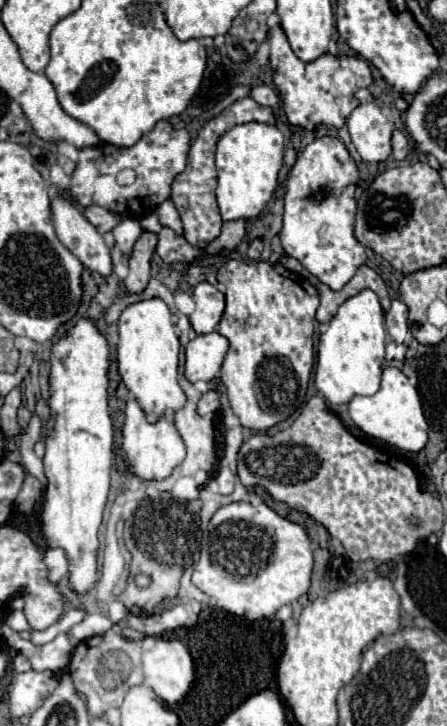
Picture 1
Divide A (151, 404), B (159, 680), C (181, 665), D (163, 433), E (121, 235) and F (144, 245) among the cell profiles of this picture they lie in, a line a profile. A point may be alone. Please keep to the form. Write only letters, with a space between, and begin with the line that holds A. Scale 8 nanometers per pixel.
A
B C
D
E
F

